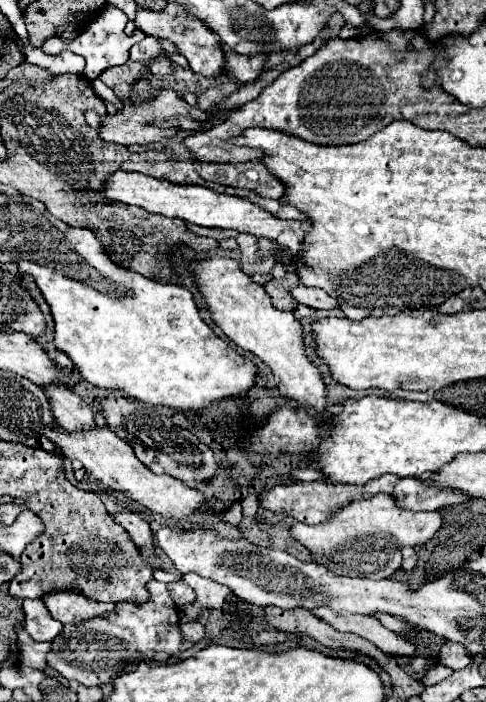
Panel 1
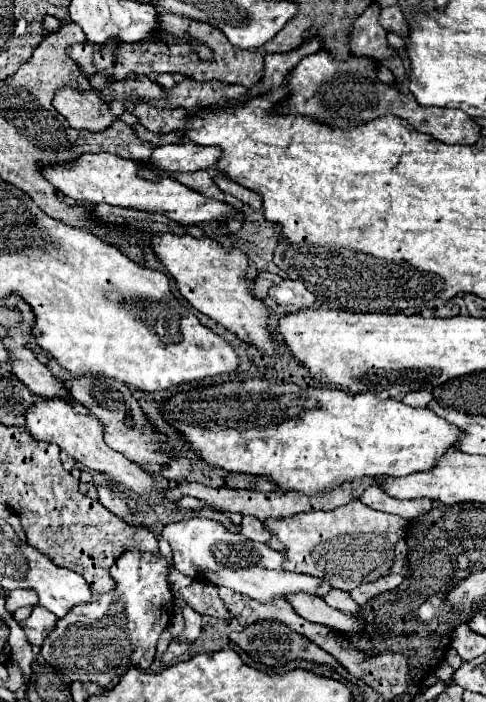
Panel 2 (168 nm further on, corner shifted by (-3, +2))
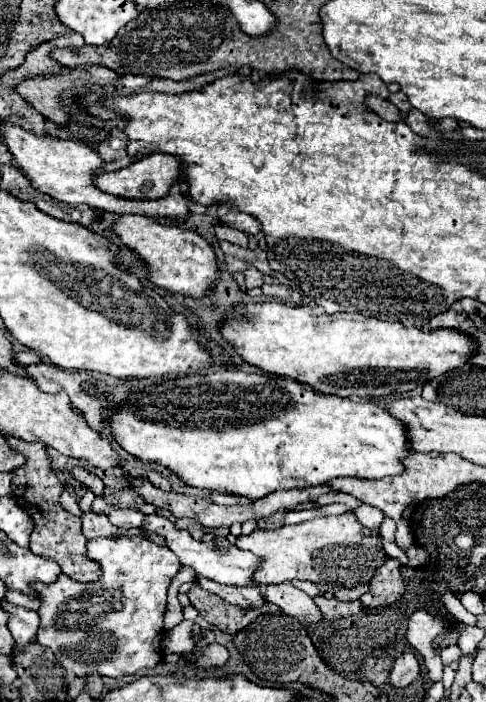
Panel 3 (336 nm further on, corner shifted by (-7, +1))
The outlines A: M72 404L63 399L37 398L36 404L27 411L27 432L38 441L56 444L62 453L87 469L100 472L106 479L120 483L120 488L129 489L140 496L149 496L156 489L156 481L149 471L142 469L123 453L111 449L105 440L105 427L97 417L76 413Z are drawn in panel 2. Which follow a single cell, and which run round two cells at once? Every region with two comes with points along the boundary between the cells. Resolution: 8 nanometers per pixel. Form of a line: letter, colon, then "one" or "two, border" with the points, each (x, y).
A: one

